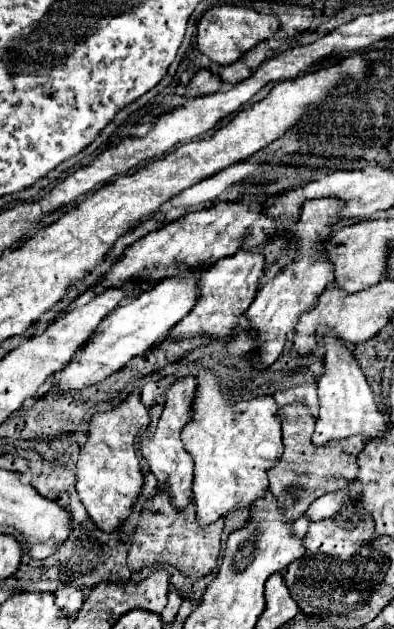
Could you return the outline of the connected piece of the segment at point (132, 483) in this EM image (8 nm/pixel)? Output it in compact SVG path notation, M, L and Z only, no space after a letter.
M140 392L128 394L118 406L108 412L98 412L90 420L86 444L80 446L76 464L76 490L86 512L94 524L112 532L128 514L142 488L140 462L134 450L136 436L150 424L148 406L142 402Z

